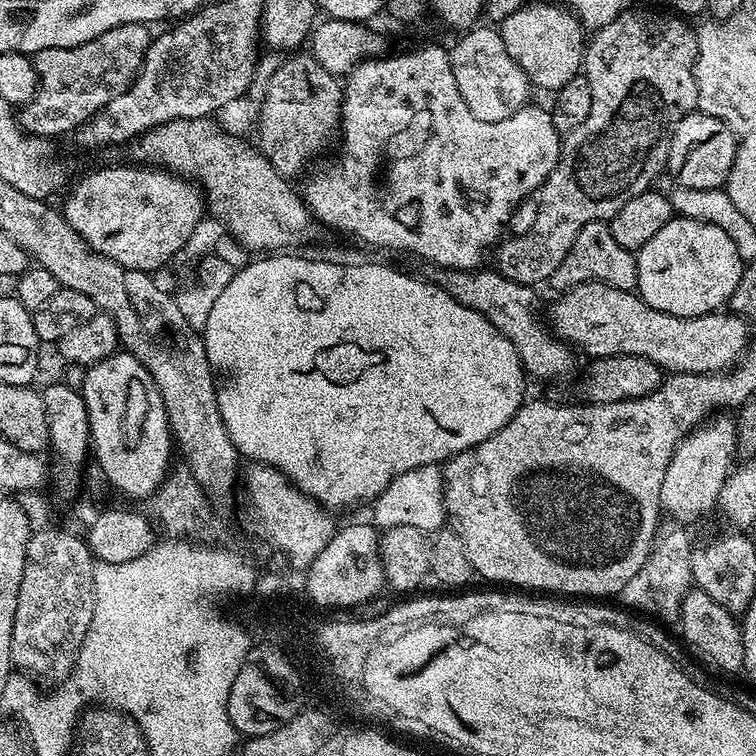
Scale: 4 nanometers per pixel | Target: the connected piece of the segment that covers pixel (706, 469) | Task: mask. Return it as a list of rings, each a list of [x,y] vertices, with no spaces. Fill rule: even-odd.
[[[716,414],[711,418],[705,419],[704,423],[698,425],[687,438],[682,441],[674,450],[670,458],[670,466],[666,466],[666,474],[662,482],[660,491],[661,509],[668,512],[673,521],[689,522],[696,520],[699,516],[707,514],[711,508],[715,509],[718,505],[718,494],[722,494],[722,486],[726,482],[728,473],[733,471],[732,455],[735,457],[738,452],[738,424],[735,419],[732,420],[728,414]]]

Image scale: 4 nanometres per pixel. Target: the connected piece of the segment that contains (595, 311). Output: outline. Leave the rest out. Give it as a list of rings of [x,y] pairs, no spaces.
[[[579,284],[555,298],[557,300],[552,304],[552,320],[550,319],[551,331],[567,341],[573,349],[581,353],[584,351],[588,358],[641,356],[654,362],[668,374],[702,374],[731,369],[750,347],[749,321],[728,310],[707,312],[704,316],[675,316],[662,310],[654,310],[654,306],[640,299],[635,291],[618,290],[609,284]]]

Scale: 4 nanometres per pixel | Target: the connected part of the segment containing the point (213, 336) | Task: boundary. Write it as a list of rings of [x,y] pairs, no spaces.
[[[268,254],[263,258],[256,258],[253,264],[246,265],[244,269],[236,270],[230,279],[230,284],[226,286],[226,290],[223,290],[222,294],[218,296],[218,300],[214,302],[214,306],[211,307],[209,318],[206,319],[202,329],[204,348],[208,351],[208,361],[217,379],[218,410],[222,414],[226,434],[230,434],[237,453],[241,457],[249,456],[249,461],[269,464],[272,468],[277,468],[278,471],[284,473],[284,477],[291,484],[296,486],[297,490],[305,492],[311,500],[317,500],[323,508],[329,510],[356,508],[359,504],[365,503],[364,505],[367,505],[375,500],[378,494],[382,494],[382,490],[386,490],[386,486],[391,480],[398,478],[398,474],[406,474],[406,470],[414,470],[418,466],[426,466],[427,464],[443,465],[451,456],[457,456],[460,452],[478,446],[478,442],[486,442],[486,438],[490,438],[490,434],[494,434],[499,428],[506,426],[506,422],[510,422],[510,418],[518,411],[520,405],[525,403],[524,380],[526,381],[526,373],[520,365],[520,355],[517,354],[511,340],[507,340],[485,316],[462,306],[454,298],[450,298],[450,294],[446,294],[446,290],[442,290],[431,279],[415,280],[414,277],[407,276],[406,273],[399,272],[398,269],[391,268],[388,264],[335,264],[332,260],[307,260],[304,256],[296,255],[300,254]]]

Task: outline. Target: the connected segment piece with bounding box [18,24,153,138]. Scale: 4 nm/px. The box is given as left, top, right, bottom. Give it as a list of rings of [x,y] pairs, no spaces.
[[[123,24],[73,48],[47,48],[35,52],[40,84],[32,101],[19,109],[21,128],[32,136],[45,138],[75,133],[136,81],[152,38],[149,25]]]

